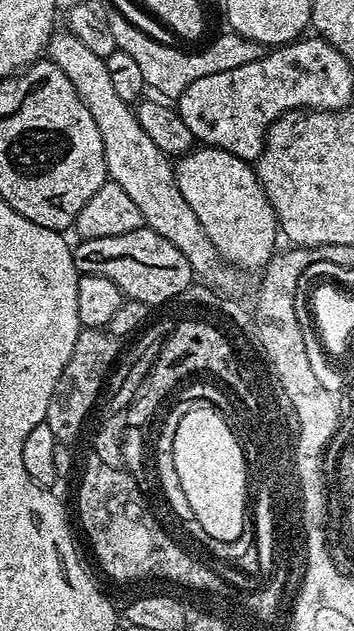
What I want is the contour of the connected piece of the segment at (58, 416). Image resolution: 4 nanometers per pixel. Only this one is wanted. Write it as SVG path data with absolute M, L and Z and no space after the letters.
M107 329L81 330L78 341L74 341L74 353L70 353L70 361L66 361L66 369L62 377L58 377L58 385L46 409L44 422L50 425L50 433L54 433L56 442L75 444L87 415L91 413L92 406L100 395L100 386L103 385L108 370L113 370L121 354L120 343L121 340Z

